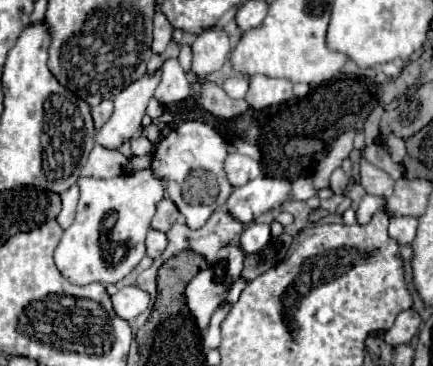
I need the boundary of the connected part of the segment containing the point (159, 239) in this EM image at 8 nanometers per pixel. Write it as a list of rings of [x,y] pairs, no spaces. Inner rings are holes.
[[[149,230],[145,244],[147,244],[147,254],[151,258],[159,258],[167,248],[167,234],[161,230]]]

